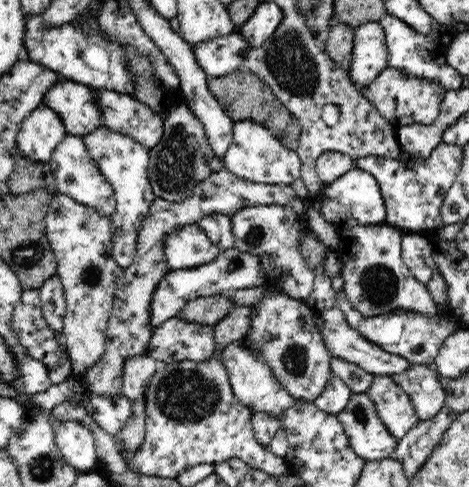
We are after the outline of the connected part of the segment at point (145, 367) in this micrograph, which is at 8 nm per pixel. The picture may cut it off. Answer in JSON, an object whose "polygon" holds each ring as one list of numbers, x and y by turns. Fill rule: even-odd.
{"polygon":[[146,354,132,356,128,359,124,364,122,394,134,401,144,396,144,386,147,386,152,376,160,370,161,363]]}

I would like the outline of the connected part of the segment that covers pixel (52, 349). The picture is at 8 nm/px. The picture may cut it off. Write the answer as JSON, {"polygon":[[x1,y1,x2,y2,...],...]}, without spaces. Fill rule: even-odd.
{"polygon":[[23,290,20,303,12,315,12,332,19,338,26,352,48,369,54,370,60,364,60,349,64,343,56,336,44,317,39,290]]}

